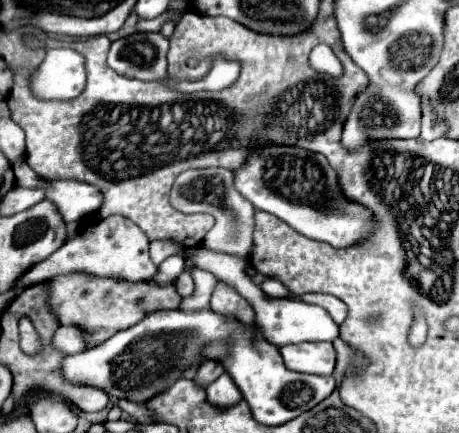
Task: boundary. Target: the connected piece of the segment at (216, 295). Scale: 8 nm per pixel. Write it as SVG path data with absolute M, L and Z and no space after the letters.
M218 280L214 286L212 298L210 298L210 310L224 314L224 316L236 316L236 320L246 324L248 328L254 326L254 322L256 322L256 312L248 304L248 300L244 300L232 286L228 286L222 280Z

